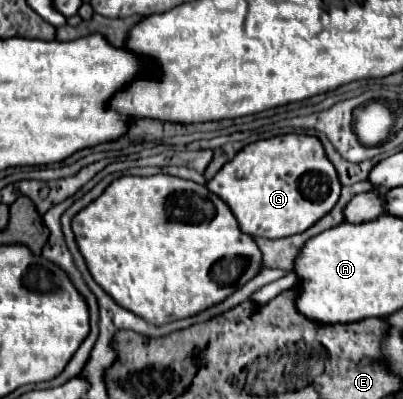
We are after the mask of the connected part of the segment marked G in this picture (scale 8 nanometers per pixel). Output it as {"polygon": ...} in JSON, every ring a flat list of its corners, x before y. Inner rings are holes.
{"polygon":[[297,133,247,145,207,183,207,187,231,207,245,233,267,239,303,233,333,209,341,193,339,175,327,159,323,143,313,135]]}

